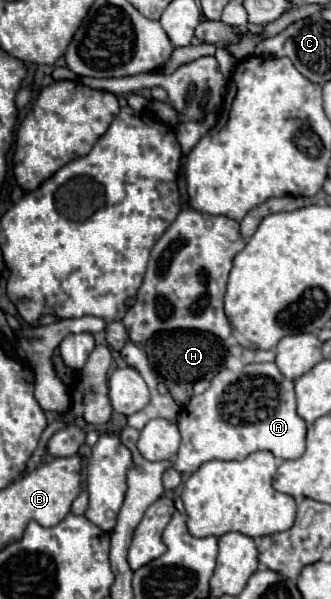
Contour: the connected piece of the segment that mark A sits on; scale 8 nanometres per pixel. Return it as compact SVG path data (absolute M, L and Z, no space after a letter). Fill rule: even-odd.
M275 363L245 365L237 373L221 369L211 387L183 407L179 431L181 447L175 457L179 473L193 473L213 459L241 461L255 451L271 451L277 459L299 459L305 453L305 421L295 411L293 381L285 379ZM269 383L273 385L265 395Z

